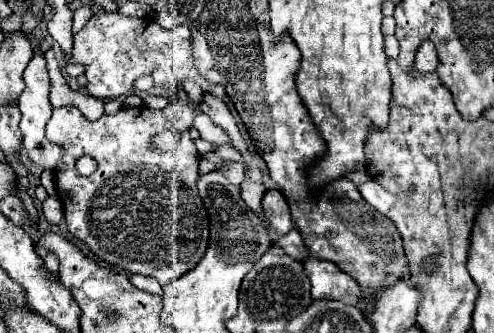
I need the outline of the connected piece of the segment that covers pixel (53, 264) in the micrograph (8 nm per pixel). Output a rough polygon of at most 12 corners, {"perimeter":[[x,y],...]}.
{"perimeter":[[37,247],[46,267],[58,272],[59,260],[44,247]]}

